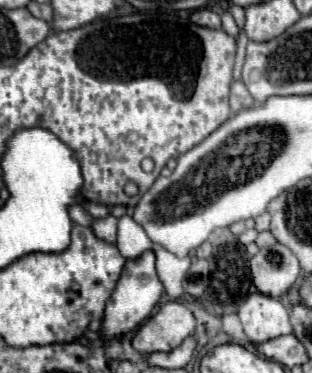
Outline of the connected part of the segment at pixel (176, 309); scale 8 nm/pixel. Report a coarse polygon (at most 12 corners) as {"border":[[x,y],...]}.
{"border":[[168,302],[140,326],[140,354],[170,352],[194,336],[194,314]]}

